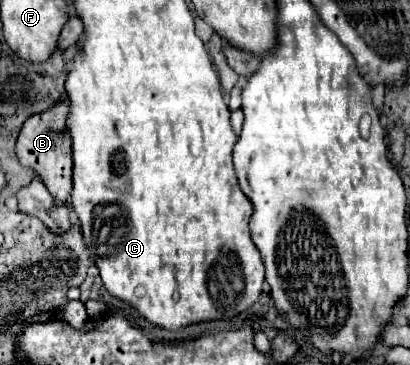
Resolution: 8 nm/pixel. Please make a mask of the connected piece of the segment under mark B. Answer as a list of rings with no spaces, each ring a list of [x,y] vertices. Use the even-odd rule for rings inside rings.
[[[57,102],[51,108],[47,108],[45,112],[33,114],[29,120],[25,120],[19,138],[17,138],[17,158],[23,166],[31,166],[43,180],[43,184],[47,186],[47,190],[51,192],[51,196],[55,198],[57,204],[67,202],[69,194],[71,194],[71,168],[73,168],[73,160],[71,160],[71,140],[67,134],[67,126],[65,126],[65,118],[69,112],[69,104],[67,102]]]

